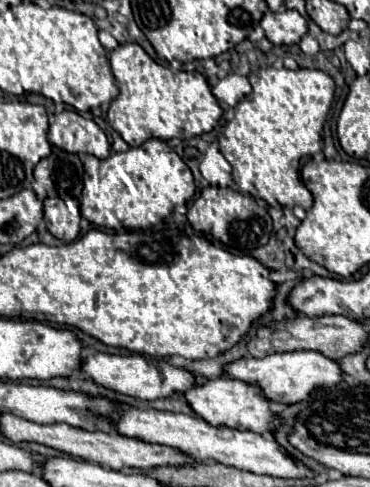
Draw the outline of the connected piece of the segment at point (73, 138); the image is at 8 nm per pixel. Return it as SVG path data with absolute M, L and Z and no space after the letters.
M63 110L55 116L55 122L49 126L49 142L65 152L87 152L101 160L107 158L111 150L105 132L93 120L87 120L73 110Z

